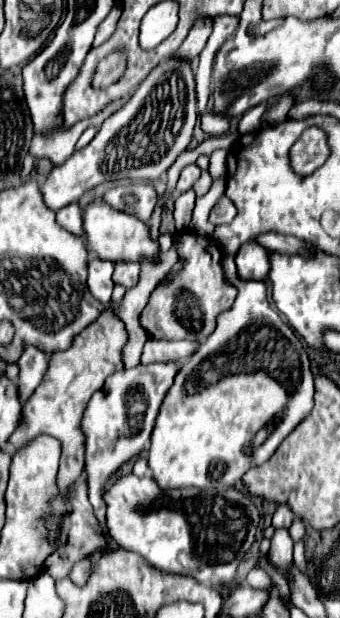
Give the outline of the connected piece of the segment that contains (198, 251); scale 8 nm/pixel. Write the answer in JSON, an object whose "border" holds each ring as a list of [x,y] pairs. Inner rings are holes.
{"border":[[[186,231],[178,237],[178,241],[180,241],[178,255],[186,259],[186,265],[172,283],[160,283],[152,291],[148,305],[140,315],[140,325],[150,339],[166,339],[166,341],[188,339],[202,343],[214,331],[216,317],[222,311],[228,311],[228,307],[232,307],[238,291],[224,277],[222,253],[212,237],[202,237],[198,233]]]}

